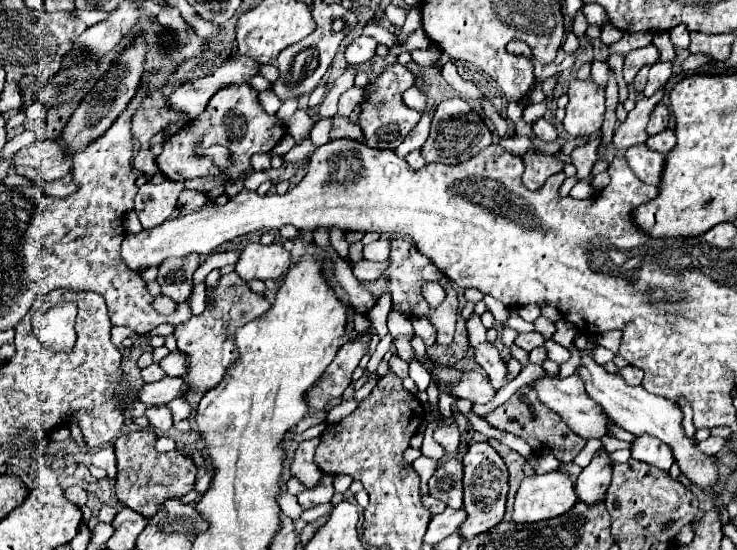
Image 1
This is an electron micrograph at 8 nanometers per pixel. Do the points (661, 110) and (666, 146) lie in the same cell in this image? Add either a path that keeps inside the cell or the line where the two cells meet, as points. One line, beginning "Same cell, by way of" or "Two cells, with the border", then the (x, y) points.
Two cells, with the border (649, 136), (655, 136), (656, 134), (662, 133), (664, 130), (672, 128)

